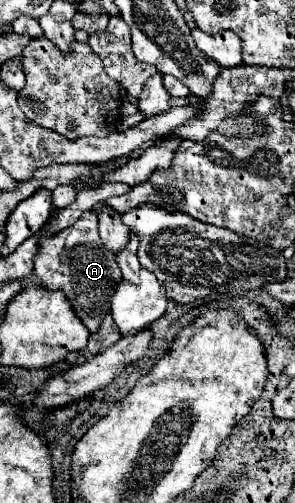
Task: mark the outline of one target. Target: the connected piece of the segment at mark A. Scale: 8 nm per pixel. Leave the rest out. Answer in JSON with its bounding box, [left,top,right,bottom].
[34,214,122,334]

